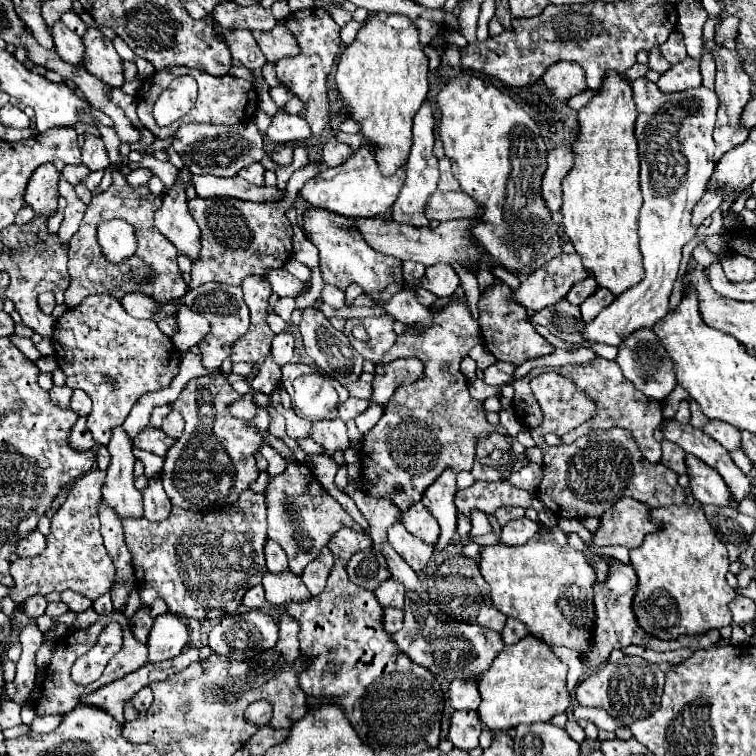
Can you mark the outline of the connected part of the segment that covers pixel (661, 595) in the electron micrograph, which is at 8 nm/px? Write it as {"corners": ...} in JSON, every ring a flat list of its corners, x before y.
{"corners":[[694,501,656,507,650,511,650,519,658,525,658,531,646,535,644,543,630,551,630,563,638,575,638,593,634,597,638,623,660,639,674,639,684,633,698,635,730,625,728,603,736,595,726,583,730,561,702,505]]}

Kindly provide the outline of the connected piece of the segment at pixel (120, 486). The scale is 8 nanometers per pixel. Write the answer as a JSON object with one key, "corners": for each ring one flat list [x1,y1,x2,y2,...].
{"corners":[[114,427,112,439,108,443,110,465,106,471,106,483,102,487,102,497,110,507,124,517,142,517,142,493,134,485,134,463,132,441,122,427]]}

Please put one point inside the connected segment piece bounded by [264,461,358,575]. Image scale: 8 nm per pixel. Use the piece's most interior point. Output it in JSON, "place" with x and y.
{"place":[302,516]}

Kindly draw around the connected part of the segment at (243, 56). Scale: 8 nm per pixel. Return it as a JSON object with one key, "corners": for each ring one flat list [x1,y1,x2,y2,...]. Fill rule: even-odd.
{"corners":[[216,25,216,31,226,39,228,47,232,51,232,57,238,59,244,67,254,71,254,69,262,69,266,65,266,57,262,55,262,51,250,31,222,31,220,25]]}

